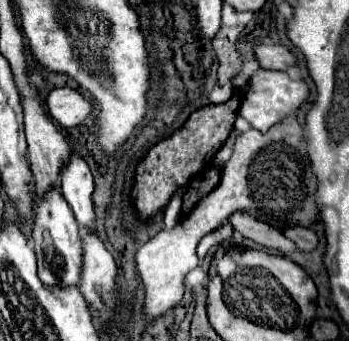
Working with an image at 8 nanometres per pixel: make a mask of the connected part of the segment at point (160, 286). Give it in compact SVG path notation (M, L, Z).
M295 116L285 118L281 124L273 126L269 132L261 134L259 130L249 130L245 134L241 134L235 142L235 150L233 156L229 158L229 162L223 166L221 170L221 182L215 190L211 190L195 208L193 214L189 214L189 218L183 218L181 222L177 222L173 228L169 230L161 230L157 232L147 244L143 244L137 250L137 272L141 276L141 280L145 282L145 312L153 318L161 316L163 312L167 312L169 308L175 308L183 294L185 294L185 286L183 286L183 278L187 276L189 270L193 270L197 266L197 244L201 242L201 238L205 234L211 234L213 230L217 230L217 226L223 226L229 222L229 216L235 212L247 212L253 218L267 222L279 230L285 230L285 226L305 226L311 228L317 218L319 218L319 206L315 202L315 192L317 192L317 176L313 174L313 168L309 168L309 156L307 156L307 146L305 146L305 130L303 126L295 120Z

